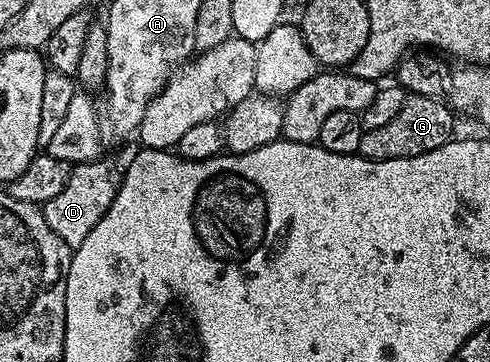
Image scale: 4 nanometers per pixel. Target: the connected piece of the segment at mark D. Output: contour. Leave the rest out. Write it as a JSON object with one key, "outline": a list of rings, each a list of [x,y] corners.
{"outline":[[[96,159],[76,164],[67,177],[65,187],[61,187],[61,192],[53,195],[53,199],[49,199],[41,207],[45,223],[49,223],[54,233],[69,246],[85,243],[85,235],[89,235],[89,231],[97,227],[97,223],[113,203],[119,189],[121,169],[107,160]]]}

